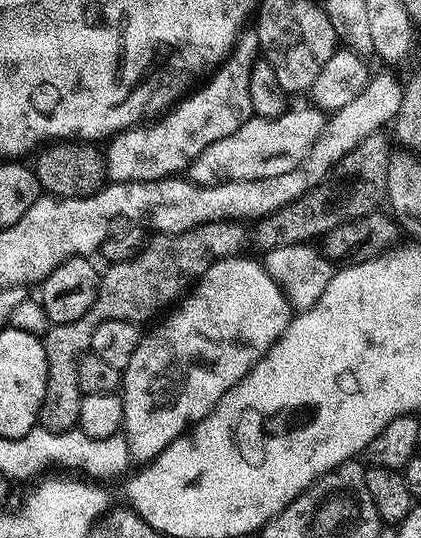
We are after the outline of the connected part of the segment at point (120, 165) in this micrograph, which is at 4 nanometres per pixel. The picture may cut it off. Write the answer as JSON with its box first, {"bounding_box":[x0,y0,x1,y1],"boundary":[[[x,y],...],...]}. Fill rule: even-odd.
{"bounding_box":[105,27,259,182],"boundary":[[[250,27],[243,28],[226,60],[197,88],[185,94],[161,115],[155,116],[151,125],[133,125],[105,142],[105,176],[111,182],[151,181],[189,170],[206,147],[212,147],[212,143],[216,143],[216,139],[224,139],[224,135],[232,135],[232,131],[239,129],[252,116],[252,99],[248,99],[248,75],[252,75],[252,67],[259,57],[257,32]]]}

